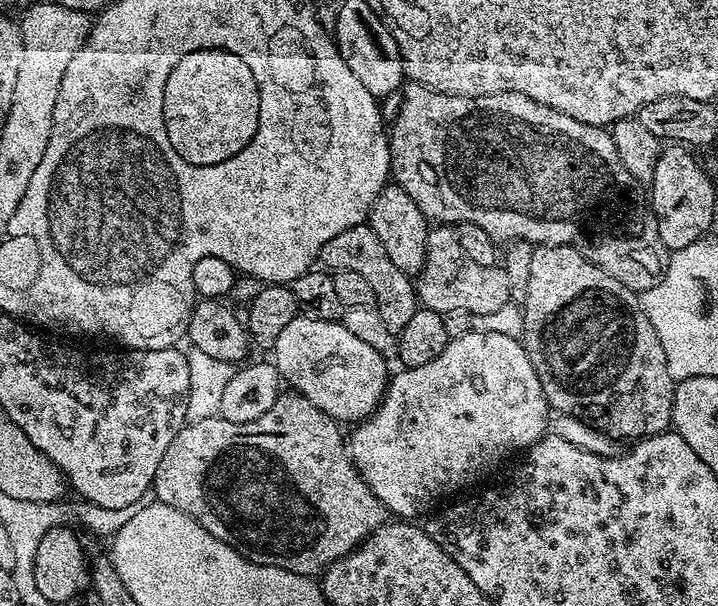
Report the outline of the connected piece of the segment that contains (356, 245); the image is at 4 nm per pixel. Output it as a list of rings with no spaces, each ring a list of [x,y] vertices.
[[[366,222],[350,226],[350,230],[342,230],[342,234],[330,238],[330,242],[322,246],[319,263],[332,272],[354,270],[362,274],[362,278],[366,278],[366,282],[369,283],[370,290],[374,290],[374,306],[382,317],[382,322],[394,334],[399,334],[408,325],[410,318],[414,318],[418,297],[413,277],[394,266],[392,259],[386,255],[386,249],[378,239],[378,234],[374,234],[374,230]]]

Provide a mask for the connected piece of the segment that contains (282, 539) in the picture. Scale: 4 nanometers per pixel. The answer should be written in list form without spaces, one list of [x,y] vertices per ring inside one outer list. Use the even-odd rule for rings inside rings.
[[[295,390],[285,391],[262,414],[262,418],[254,418],[254,422],[226,422],[221,416],[211,416],[185,423],[184,427],[178,430],[174,442],[166,446],[166,454],[162,454],[162,462],[158,462],[158,474],[154,474],[154,482],[151,491],[156,492],[156,496],[161,500],[165,509],[181,512],[187,516],[193,516],[202,527],[214,538],[226,542],[235,552],[242,554],[247,560],[252,560],[255,564],[265,564],[274,566],[282,570],[290,570],[294,574],[303,576],[319,577],[325,568],[329,568],[334,562],[343,560],[363,542],[369,532],[379,528],[382,523],[382,505],[380,499],[370,490],[370,486],[356,468],[356,463],[352,461],[352,453],[349,445],[346,443],[346,436],[340,433],[341,425],[332,417],[327,416],[314,402],[310,402],[304,396]]]

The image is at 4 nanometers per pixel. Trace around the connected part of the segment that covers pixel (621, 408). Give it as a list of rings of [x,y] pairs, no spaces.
[[[540,246],[535,249],[530,258],[530,283],[526,286],[526,298],[522,302],[524,309],[524,334],[522,343],[530,362],[534,366],[534,374],[538,374],[538,382],[542,382],[542,390],[548,399],[548,407],[553,413],[570,414],[579,420],[586,420],[592,427],[603,432],[605,437],[616,440],[635,442],[645,436],[657,436],[660,432],[667,432],[672,428],[672,407],[676,384],[666,366],[666,350],[662,350],[662,342],[650,326],[650,318],[640,305],[639,295],[631,292],[622,282],[610,278],[606,270],[594,266],[588,261],[587,255],[582,254],[576,246]]]

